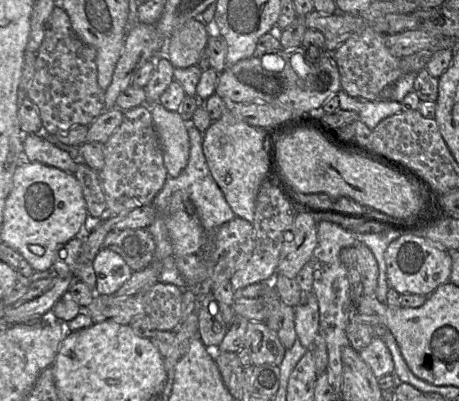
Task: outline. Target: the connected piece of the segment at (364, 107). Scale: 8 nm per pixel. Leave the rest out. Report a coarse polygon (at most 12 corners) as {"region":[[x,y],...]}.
{"region":[[338,91],[339,108],[356,112],[371,130],[402,111],[393,100],[366,101]]}

